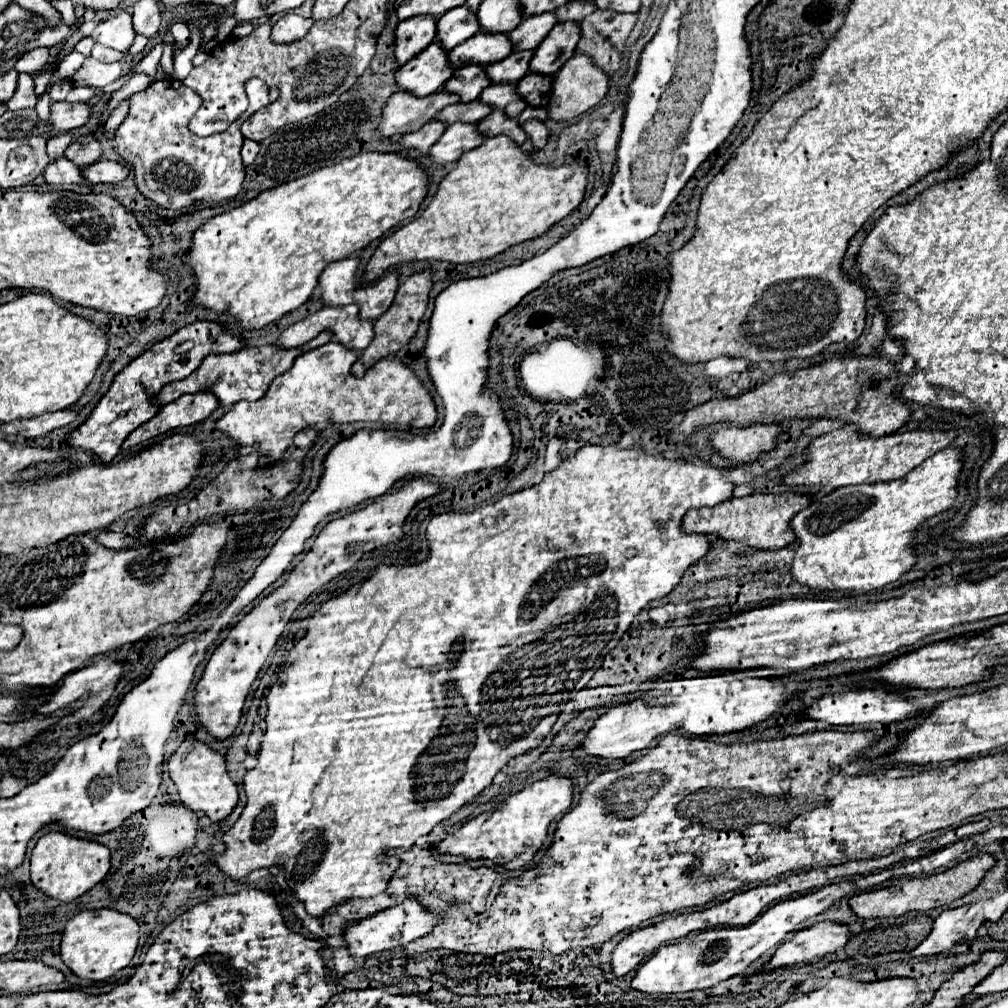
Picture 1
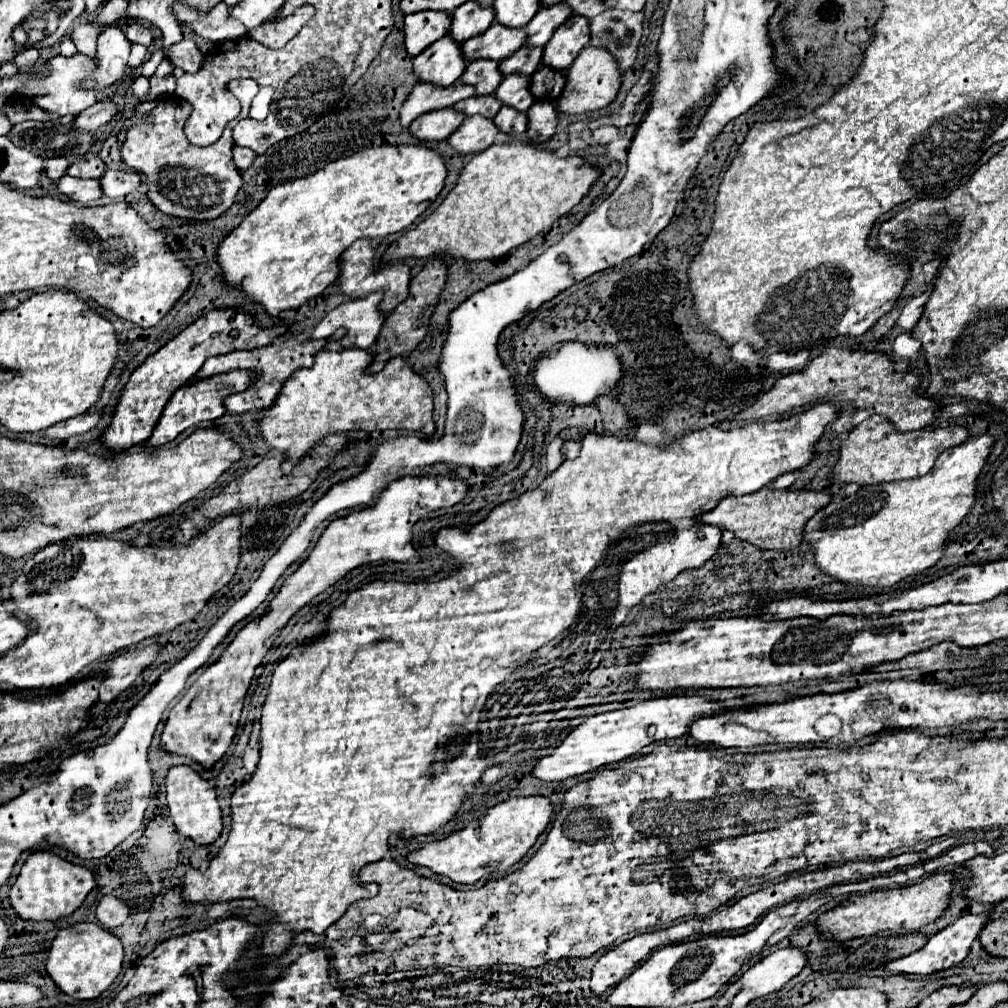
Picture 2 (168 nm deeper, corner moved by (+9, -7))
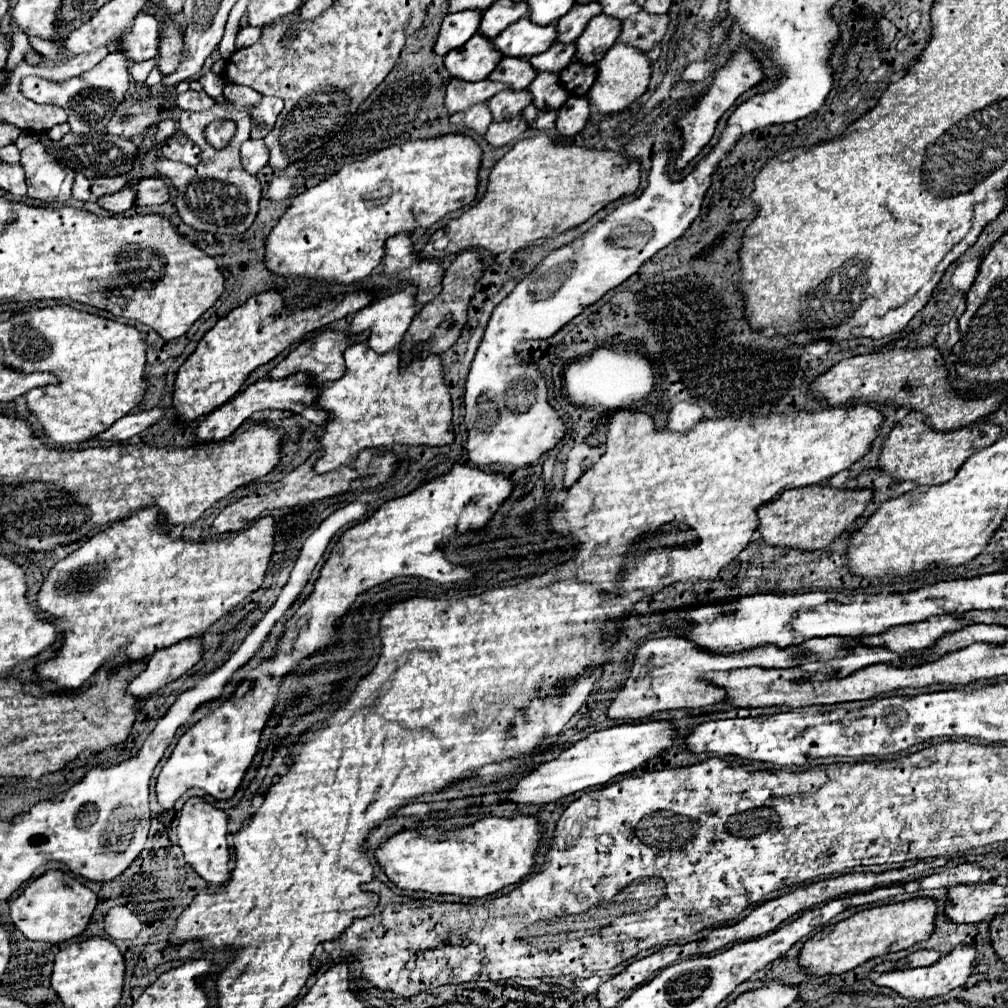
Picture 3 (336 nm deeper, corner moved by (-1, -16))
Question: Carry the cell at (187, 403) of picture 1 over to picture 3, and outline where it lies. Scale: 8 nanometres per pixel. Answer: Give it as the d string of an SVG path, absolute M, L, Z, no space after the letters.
M292 374L288 378L282 380L258 380L254 384L250 384L246 390L238 392L234 398L230 398L226 404L222 404L220 408L216 408L214 412L206 414L194 432L194 438L198 442L214 442L214 440L224 440L228 438L246 418L250 418L252 412L256 410L266 410L266 408L276 408L276 410L290 410L294 414L304 416L306 420L314 422L314 424L324 424L324 412L320 412L318 408L312 408L312 400L316 400L316 388L308 388L308 384L304 384L304 374Z

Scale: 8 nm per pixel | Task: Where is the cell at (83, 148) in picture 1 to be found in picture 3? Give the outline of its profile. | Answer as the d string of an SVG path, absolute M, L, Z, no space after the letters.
M116 176L116 178L96 178L96 180L92 180L90 194L92 194L92 198L98 198L98 196L104 196L104 194L120 192L126 186L128 186L128 182L126 182L124 176Z

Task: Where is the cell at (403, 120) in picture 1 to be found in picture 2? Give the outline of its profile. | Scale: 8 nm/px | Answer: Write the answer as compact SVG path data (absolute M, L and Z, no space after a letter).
M460 79L450 87L434 87L434 83L418 83L400 111L400 123L408 127L422 113L452 107L454 103L472 97L474 93L476 93L474 87L462 83Z

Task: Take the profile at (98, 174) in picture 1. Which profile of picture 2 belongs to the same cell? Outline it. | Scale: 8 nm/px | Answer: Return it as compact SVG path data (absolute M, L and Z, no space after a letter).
M106 171L104 177L100 179L102 191L106 197L116 197L124 199L128 193L138 191L142 179L136 171Z

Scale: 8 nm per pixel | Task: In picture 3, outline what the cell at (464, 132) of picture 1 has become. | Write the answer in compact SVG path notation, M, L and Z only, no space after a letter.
M514 116L504 122L492 122L488 126L488 132L484 138L490 146L498 148L498 146L506 146L506 144L518 140L526 130L528 130L528 124L522 120L522 116Z

